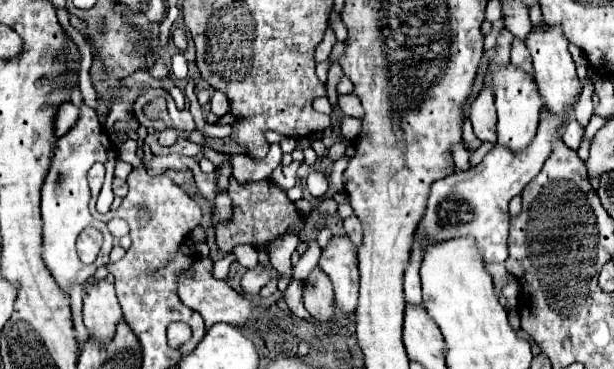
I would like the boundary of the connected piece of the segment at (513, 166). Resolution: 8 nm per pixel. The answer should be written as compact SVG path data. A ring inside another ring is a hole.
M545 107L541 109L539 129L531 147L523 151L523 155L511 155L507 147L499 147L499 143L485 155L481 165L475 169L455 169L441 181L435 181L431 187L427 211L417 227L415 245L411 251L411 261L405 271L405 301L413 305L421 305L421 281L419 281L419 263L423 259L421 239L443 241L451 237L471 235L477 239L477 247L485 259L485 263L503 263L509 255L507 251L507 231L509 231L509 201L521 195L523 187L535 179L535 173L541 171L547 155L551 155L551 147L555 139L561 139L561 127L569 123L569 115L551 115Z

